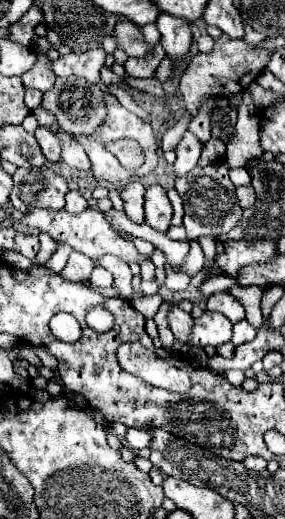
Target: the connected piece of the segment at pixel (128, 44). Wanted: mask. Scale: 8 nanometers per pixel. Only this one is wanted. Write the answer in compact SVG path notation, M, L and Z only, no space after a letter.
M119 20L111 32L111 36L117 40L117 48L125 50L127 56L145 56L149 54L149 46L143 42L143 34L135 24L129 24L125 20Z

